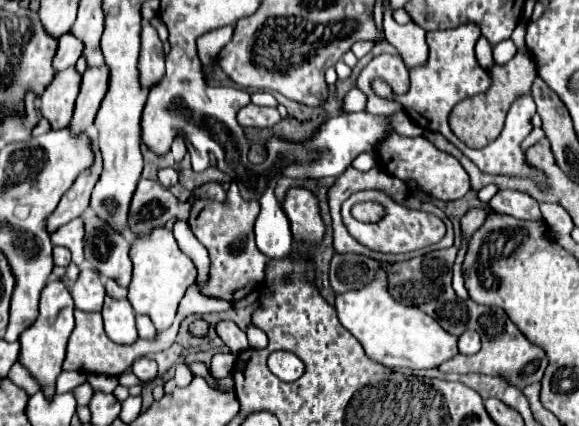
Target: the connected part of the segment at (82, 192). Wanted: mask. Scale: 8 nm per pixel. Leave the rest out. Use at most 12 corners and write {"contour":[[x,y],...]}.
{"contour":[[96,151],[92,167],[84,169],[62,195],[46,221],[48,233],[80,217],[102,173]]}

